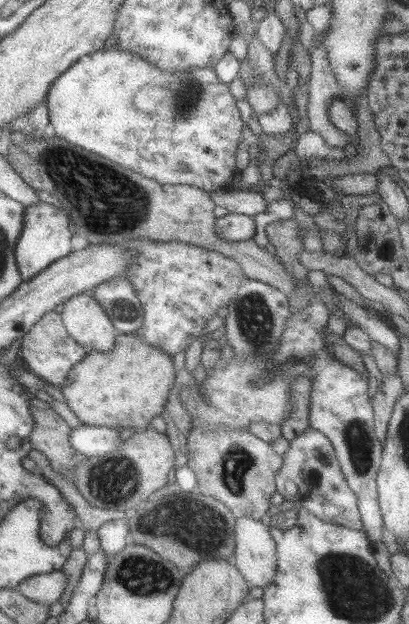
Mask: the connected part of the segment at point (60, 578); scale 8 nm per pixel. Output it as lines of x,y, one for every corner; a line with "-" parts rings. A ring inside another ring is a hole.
63,570
34,575
21,584
20,590
34,602
59,607
59,602
66,592
68,581
69,576

